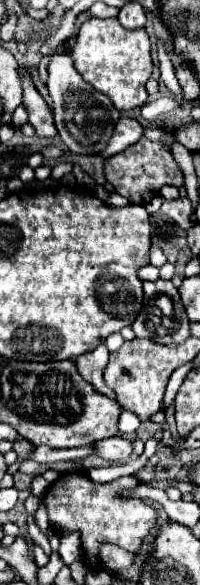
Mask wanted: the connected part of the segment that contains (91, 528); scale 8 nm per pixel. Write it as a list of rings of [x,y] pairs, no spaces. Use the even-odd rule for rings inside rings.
[[[71,472],[59,476],[55,484],[45,492],[45,506],[49,512],[49,522],[59,532],[81,532],[83,554],[89,566],[99,566],[99,546],[103,542],[117,544],[129,552],[137,552],[143,544],[143,538],[151,532],[157,520],[157,512],[141,500],[123,498],[121,492],[137,486],[139,482],[133,476],[123,476],[109,484],[97,484],[83,472]]]

